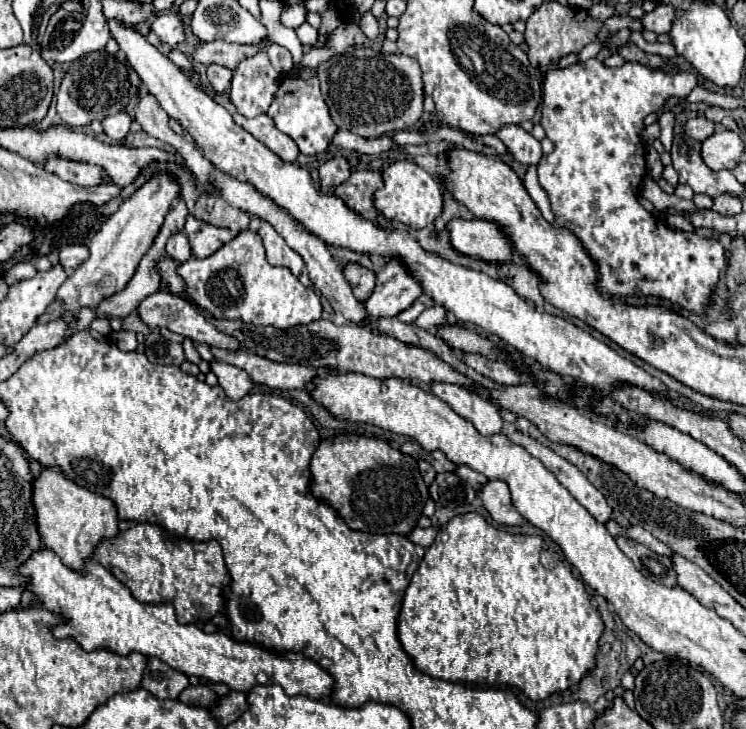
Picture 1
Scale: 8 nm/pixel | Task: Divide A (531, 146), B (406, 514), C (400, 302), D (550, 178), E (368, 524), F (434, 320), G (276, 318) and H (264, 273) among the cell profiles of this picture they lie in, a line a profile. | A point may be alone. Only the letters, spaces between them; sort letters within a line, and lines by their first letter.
A
B E
C
D
F
G H

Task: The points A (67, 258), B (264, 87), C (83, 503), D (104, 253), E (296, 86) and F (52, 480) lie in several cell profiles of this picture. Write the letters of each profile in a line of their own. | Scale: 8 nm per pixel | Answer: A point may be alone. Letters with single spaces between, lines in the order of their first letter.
A
B
C F
D
E

